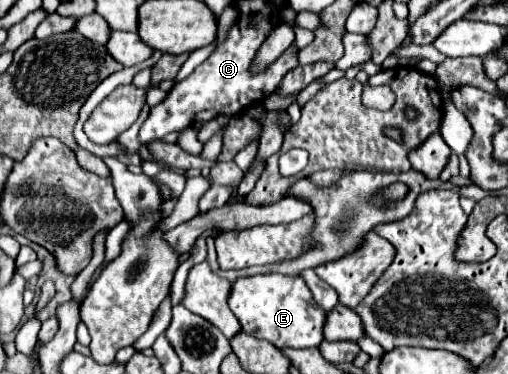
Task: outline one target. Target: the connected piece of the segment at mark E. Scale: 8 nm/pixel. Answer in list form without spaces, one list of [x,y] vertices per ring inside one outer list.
[[[271,273],[237,279],[229,295],[229,307],[239,319],[245,333],[257,339],[267,339],[279,349],[319,347],[325,339],[323,327],[327,313],[313,301],[311,291],[301,277],[285,277],[279,273]]]

